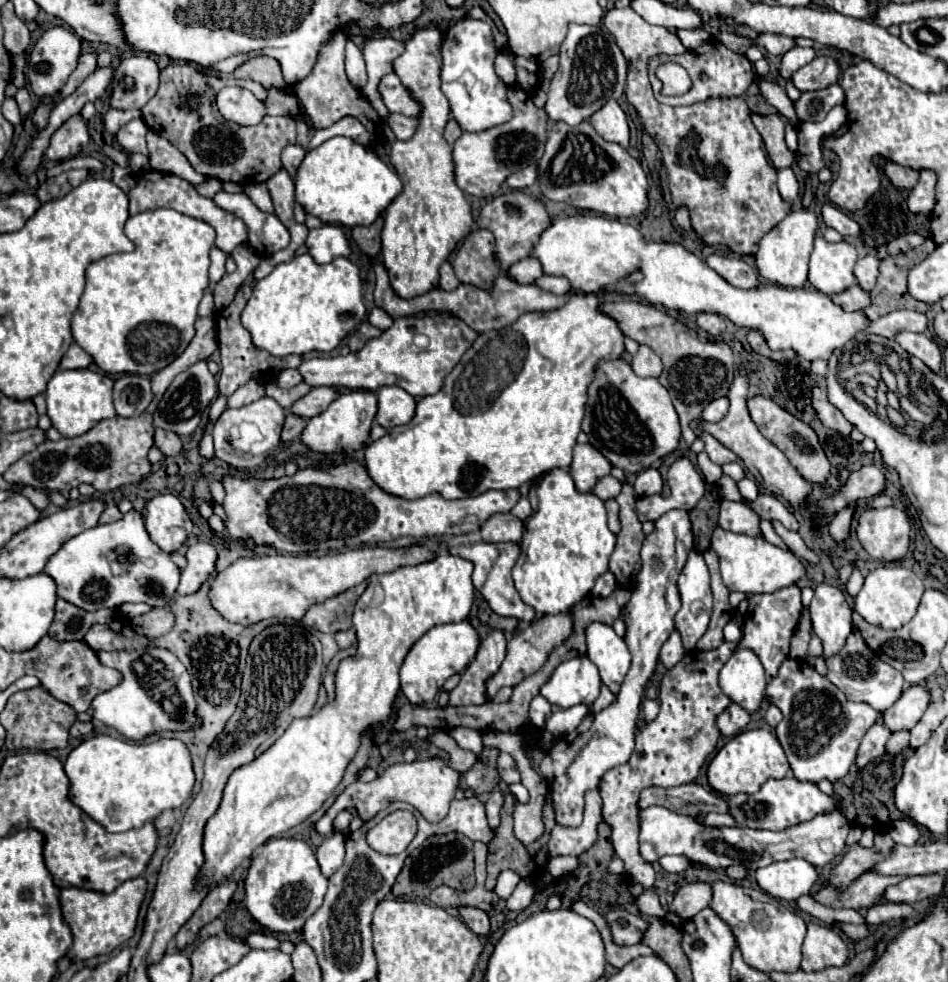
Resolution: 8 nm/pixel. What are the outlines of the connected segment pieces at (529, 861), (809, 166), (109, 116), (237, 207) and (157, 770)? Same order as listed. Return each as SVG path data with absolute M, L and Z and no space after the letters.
M501 787L503 795L505 795L505 803L503 803L503 809L501 809L501 825L495 829L495 839L493 843L489 843L489 855L487 855L487 885L489 891L495 889L495 883L497 883L497 877L503 869L511 869L515 871L521 879L531 879L533 877L533 857L535 857L535 875L539 871L545 869L545 865L549 863L549 855L547 855L547 841L549 841L549 831L555 827L555 811L553 811L553 803L549 799L545 799L545 805L543 805L543 823L545 823L545 833L535 839L533 843L529 845L523 845L521 841L517 841L515 833L513 833L513 805L515 805L515 795L507 789L507 787Z
M843 105L833 107L829 115L819 123L799 123L799 149L797 149L797 165L807 173L819 173L825 167L823 161L823 141L839 131L845 123L847 111Z
M109 109L103 115L103 123L105 123L105 131L115 135L123 125L127 125L131 119L141 117L141 113L137 109L127 109L127 111L119 111L119 109Z
M219 191L213 201L221 209L243 219L249 231L249 245L257 251L259 257L269 257L289 245L287 227L273 213L261 211L245 193Z
M103 733L93 735L69 753L65 773L71 781L71 801L113 833L141 827L157 819L165 809L181 807L191 797L195 785L191 753L187 745L175 737L141 743Z

